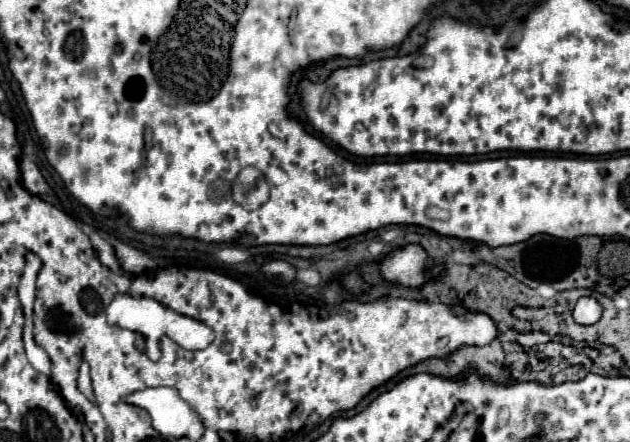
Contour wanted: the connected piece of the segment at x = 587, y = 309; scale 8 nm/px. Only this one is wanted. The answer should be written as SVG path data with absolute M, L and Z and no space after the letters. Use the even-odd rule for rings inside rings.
M583 297L573 309L573 319L579 325L595 325L601 319L601 305L593 297Z

